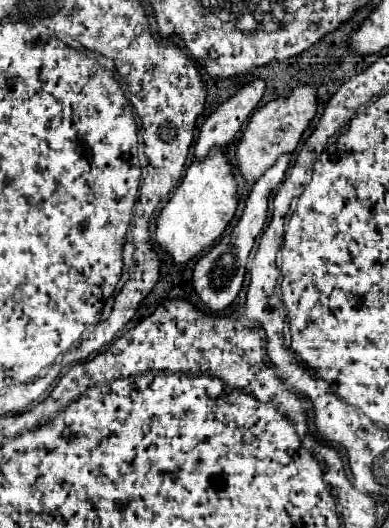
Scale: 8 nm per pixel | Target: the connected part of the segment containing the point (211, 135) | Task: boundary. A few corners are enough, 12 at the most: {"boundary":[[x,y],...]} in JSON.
{"boundary":[[253,80],[205,120],[195,160],[225,148],[263,98]]}

